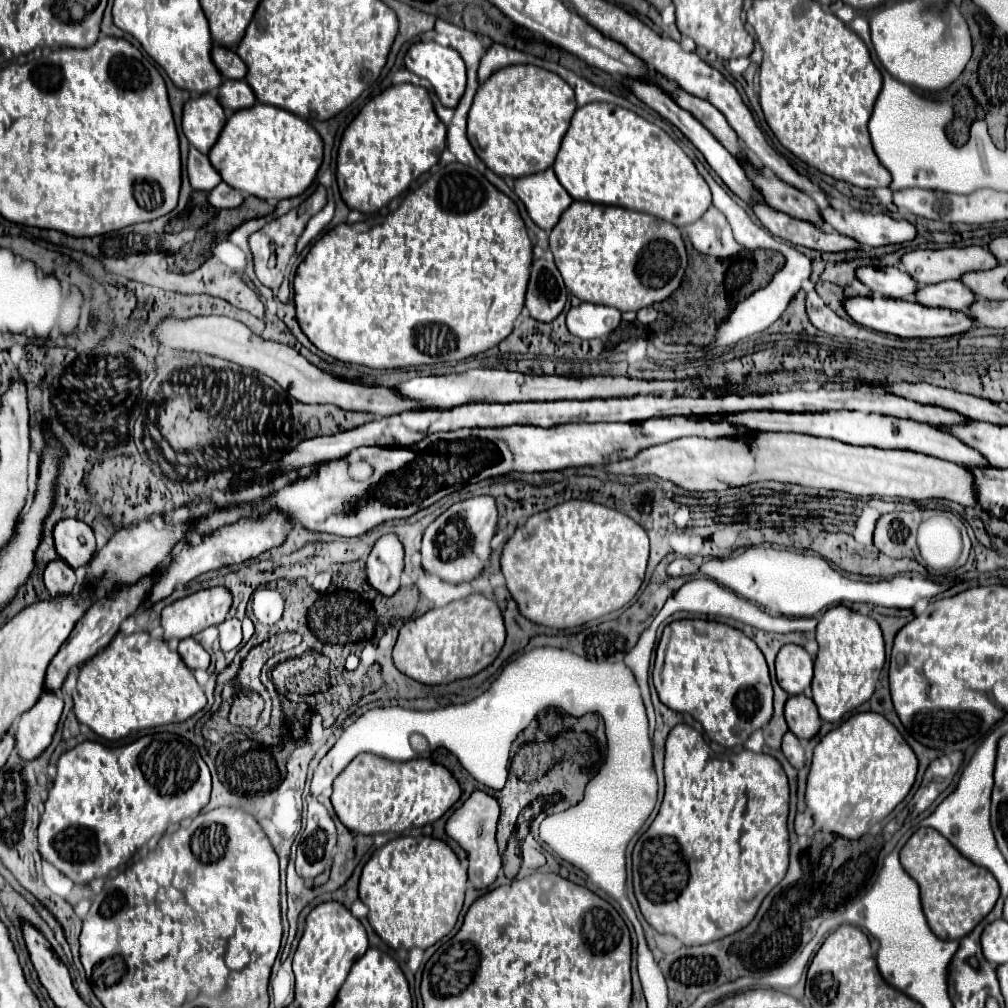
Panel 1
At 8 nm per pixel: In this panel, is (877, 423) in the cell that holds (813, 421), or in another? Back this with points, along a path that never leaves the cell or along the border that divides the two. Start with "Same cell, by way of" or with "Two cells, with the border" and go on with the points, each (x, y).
Same cell, by way of (845, 421)

